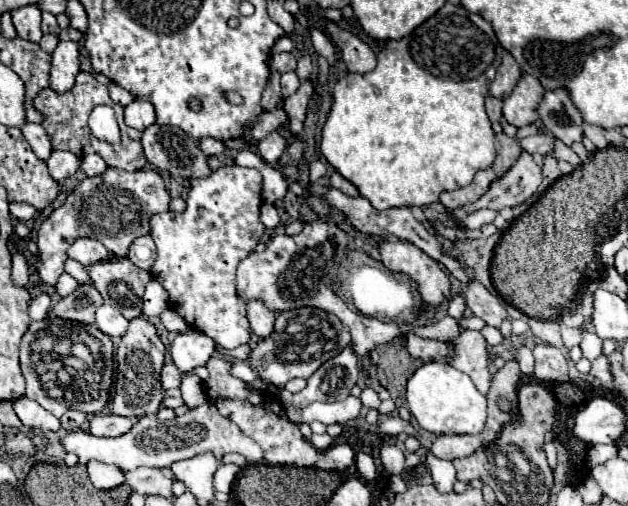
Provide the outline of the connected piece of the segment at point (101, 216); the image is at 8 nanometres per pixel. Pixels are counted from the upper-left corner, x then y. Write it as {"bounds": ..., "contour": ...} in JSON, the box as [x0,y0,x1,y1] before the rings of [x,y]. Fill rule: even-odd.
{"bounds":[36,168,172,286],"contour":[[[106,168],[106,172],[100,176],[84,178],[68,194],[66,202],[56,208],[38,228],[36,242],[40,248],[40,262],[36,264],[36,270],[41,281],[55,286],[60,274],[64,272],[68,248],[78,238],[94,238],[118,256],[126,256],[130,244],[138,236],[150,234],[150,218],[154,214],[166,212],[170,200],[172,198],[158,170],[126,172],[118,168]]]}

